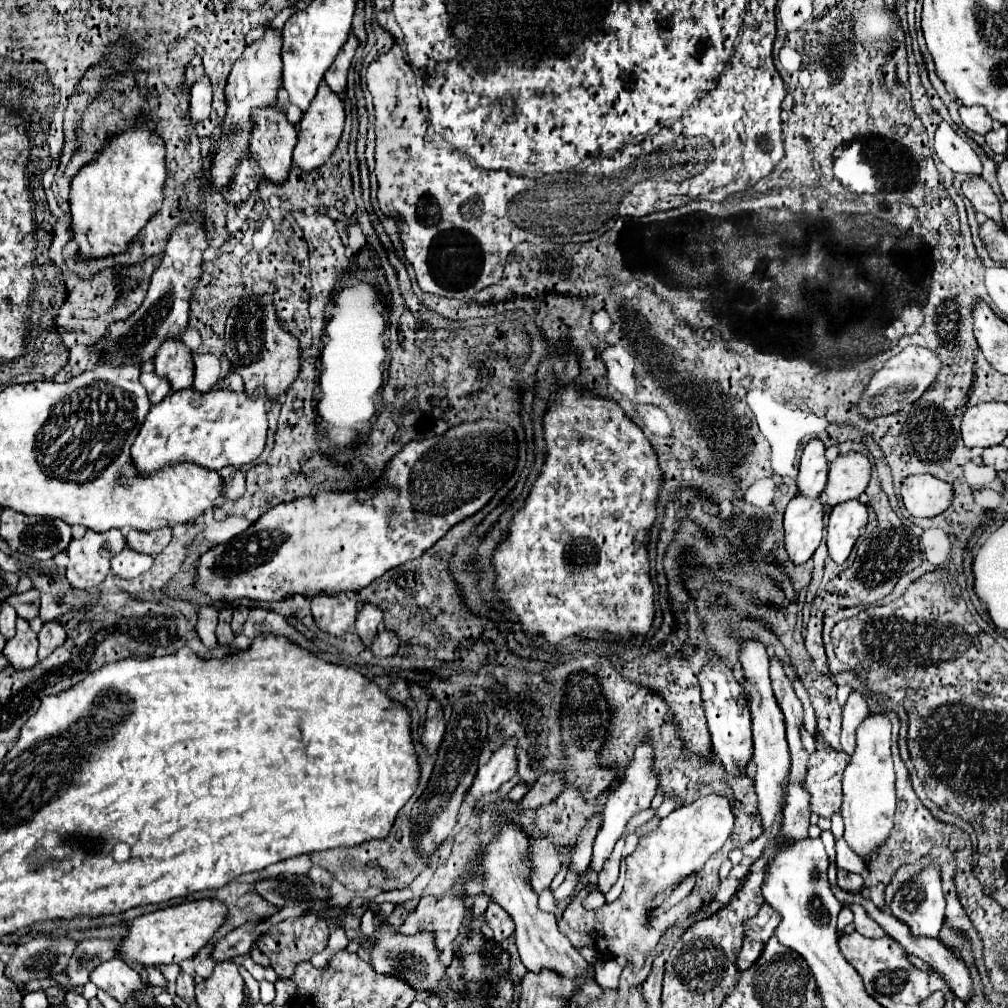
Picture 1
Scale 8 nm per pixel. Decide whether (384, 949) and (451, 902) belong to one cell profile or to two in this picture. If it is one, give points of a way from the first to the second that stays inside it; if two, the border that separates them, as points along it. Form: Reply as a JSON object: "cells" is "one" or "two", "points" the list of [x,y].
{"cells":"two","points":[[397,930],[400,930],[400,933],[407,936],[428,930],[434,938],[436,949],[440,952]]}

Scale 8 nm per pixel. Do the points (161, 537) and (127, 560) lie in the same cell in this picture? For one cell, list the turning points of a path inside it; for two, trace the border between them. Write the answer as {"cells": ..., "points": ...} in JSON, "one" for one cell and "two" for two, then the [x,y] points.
{"cells":"two","points":[[127,546],[128,549],[136,550],[136,553],[145,553],[146,555],[151,555],[154,558]]}

